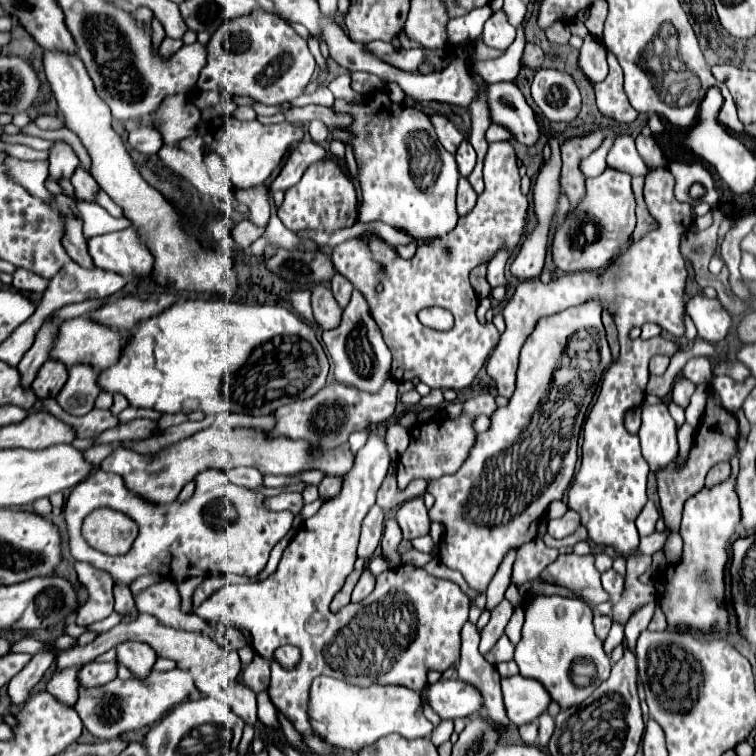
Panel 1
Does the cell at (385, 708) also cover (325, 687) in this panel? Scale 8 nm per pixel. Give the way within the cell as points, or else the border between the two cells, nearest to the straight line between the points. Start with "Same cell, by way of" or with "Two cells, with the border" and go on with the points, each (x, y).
Same cell, by way of (353, 699)

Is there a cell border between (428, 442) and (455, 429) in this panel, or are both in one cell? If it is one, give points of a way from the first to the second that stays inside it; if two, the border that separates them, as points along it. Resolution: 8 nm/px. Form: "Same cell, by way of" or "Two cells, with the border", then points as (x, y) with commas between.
Same cell, by way of (454, 441)

